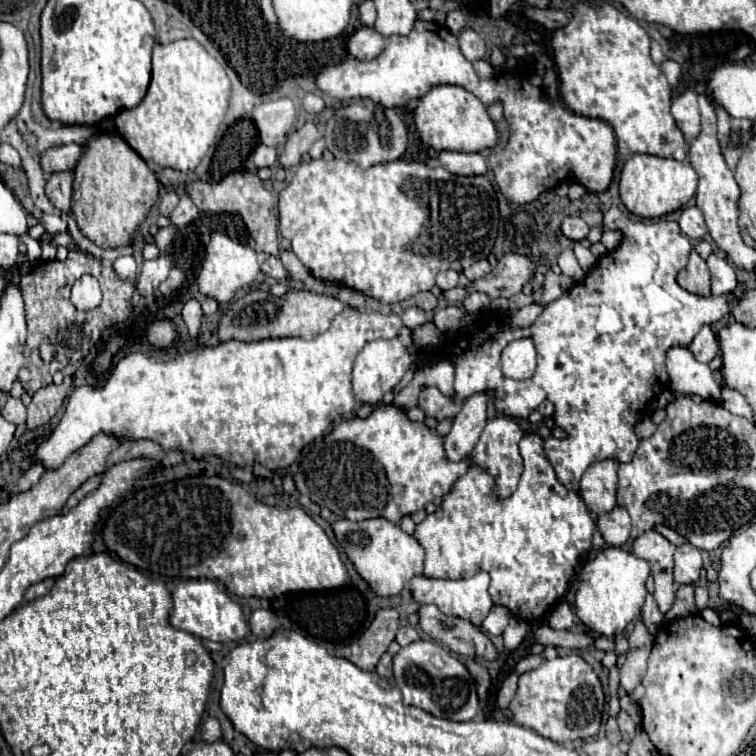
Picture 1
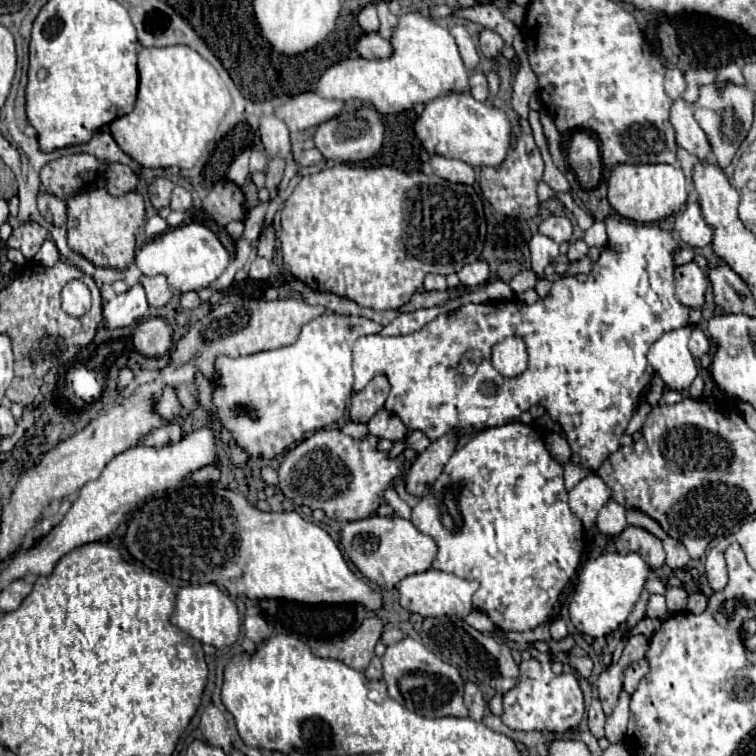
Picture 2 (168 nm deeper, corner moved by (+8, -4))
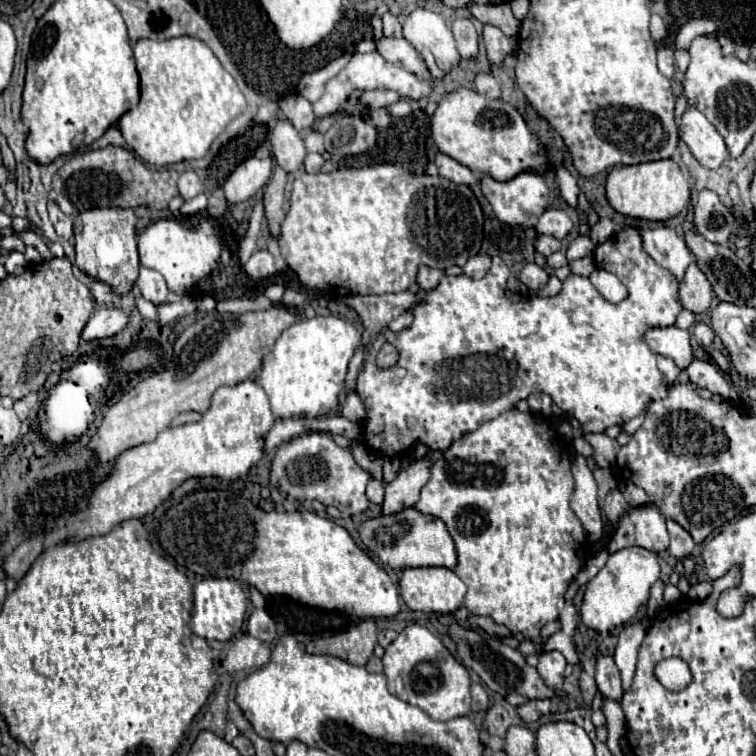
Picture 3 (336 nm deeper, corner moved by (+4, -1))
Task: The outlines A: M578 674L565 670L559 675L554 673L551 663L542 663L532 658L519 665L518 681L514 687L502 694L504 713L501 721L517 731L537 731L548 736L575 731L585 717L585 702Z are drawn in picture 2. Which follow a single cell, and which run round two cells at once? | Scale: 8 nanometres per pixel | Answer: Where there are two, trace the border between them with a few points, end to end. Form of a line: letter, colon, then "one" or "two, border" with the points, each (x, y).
A: one

